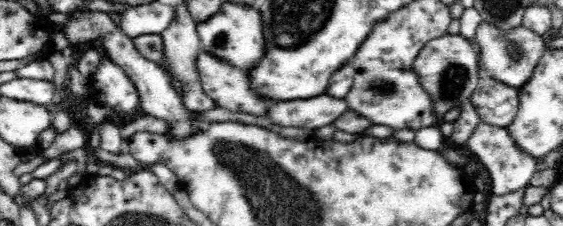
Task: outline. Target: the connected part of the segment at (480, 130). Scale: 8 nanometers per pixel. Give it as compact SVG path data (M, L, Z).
M480 122L465 141L465 145L478 157L481 165L487 168L495 195L510 195L510 193L516 193L518 189L524 189L526 185L529 185L532 175L539 170L536 168L537 158L518 147L507 128L494 127Z

